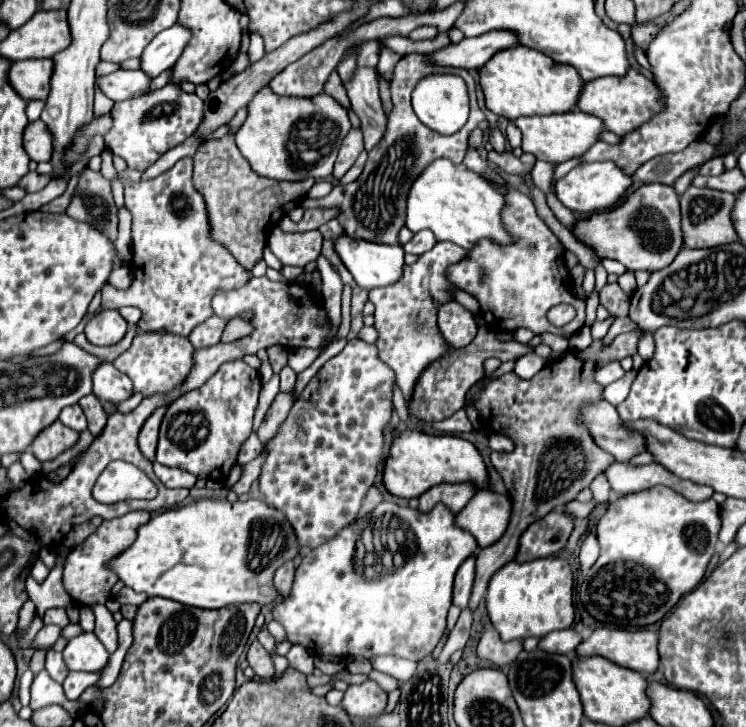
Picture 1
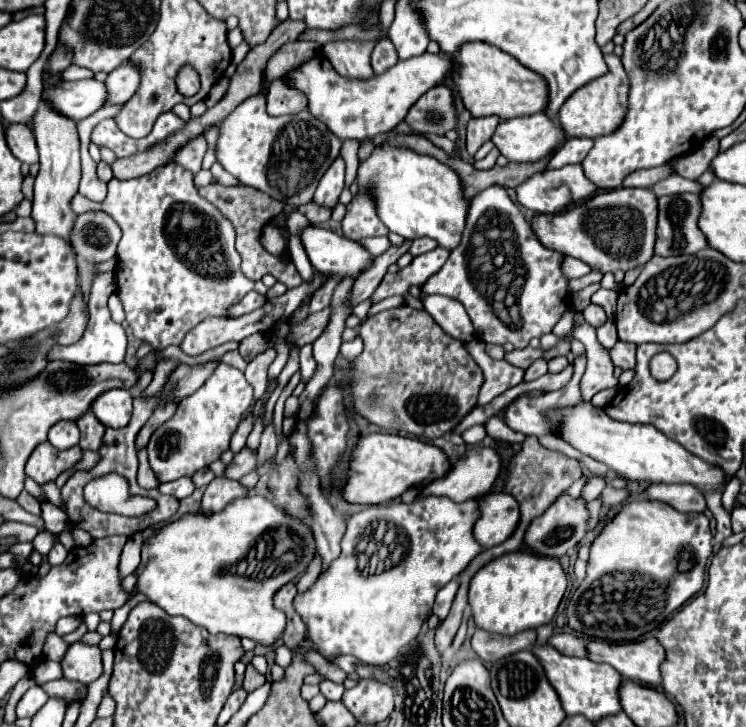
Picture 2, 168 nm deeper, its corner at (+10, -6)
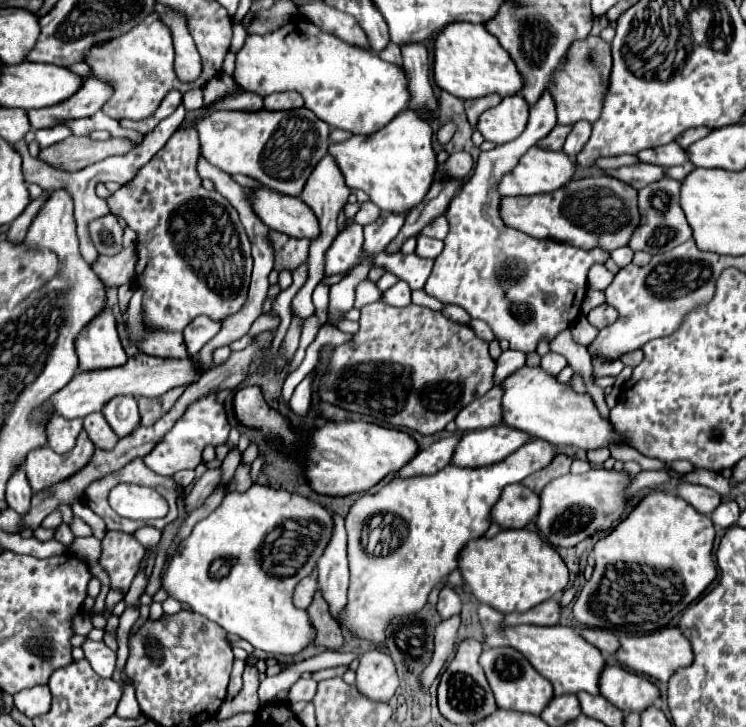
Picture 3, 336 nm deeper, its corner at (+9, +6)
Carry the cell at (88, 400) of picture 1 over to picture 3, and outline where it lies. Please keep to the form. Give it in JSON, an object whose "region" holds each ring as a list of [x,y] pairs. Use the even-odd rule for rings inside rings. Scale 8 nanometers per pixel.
{"region":[[[93,412],[93,414],[89,414],[85,418],[85,432],[89,434],[91,442],[97,448],[111,450],[117,444],[117,440],[119,440],[119,436],[111,430],[111,426],[107,424],[107,420],[103,418],[101,412]]]}

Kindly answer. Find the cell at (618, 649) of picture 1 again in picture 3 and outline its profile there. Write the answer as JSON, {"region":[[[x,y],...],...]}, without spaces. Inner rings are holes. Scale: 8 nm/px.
{"region":[[[663,626],[661,630],[653,632],[653,634],[645,634],[645,636],[621,636],[619,638],[619,650],[613,654],[615,662],[639,672],[639,674],[647,674],[659,682],[667,682],[669,676],[675,672],[675,668],[687,666],[693,660],[693,652],[691,652],[691,644],[687,642],[687,638],[675,628],[675,626]]]}

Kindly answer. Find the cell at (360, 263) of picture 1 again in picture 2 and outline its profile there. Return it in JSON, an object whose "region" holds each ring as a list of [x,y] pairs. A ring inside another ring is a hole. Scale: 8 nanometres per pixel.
{"region":[[[312,224],[300,230],[300,242],[308,258],[312,258],[310,262],[314,270],[332,274],[336,278],[362,274],[374,258],[354,240],[348,240],[344,236],[334,234],[332,230],[318,228]]]}

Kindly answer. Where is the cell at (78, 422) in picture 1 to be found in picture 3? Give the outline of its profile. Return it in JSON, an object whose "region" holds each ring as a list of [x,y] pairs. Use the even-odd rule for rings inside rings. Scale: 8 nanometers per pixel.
{"region":[[[55,416],[49,424],[47,424],[47,444],[59,452],[65,454],[75,446],[75,440],[79,436],[79,432],[83,430],[83,420],[67,420],[61,416]]]}

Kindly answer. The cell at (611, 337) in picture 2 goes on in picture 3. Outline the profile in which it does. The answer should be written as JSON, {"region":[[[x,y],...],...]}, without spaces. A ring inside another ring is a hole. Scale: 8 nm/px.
{"region":[[[592,358],[593,371],[597,377],[613,376],[616,377],[624,368],[620,359],[614,361],[603,361],[600,358]]]}

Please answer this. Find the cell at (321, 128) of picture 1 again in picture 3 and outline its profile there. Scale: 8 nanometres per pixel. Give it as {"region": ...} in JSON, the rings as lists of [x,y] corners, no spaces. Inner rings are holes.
{"region":[[[309,108],[295,110],[217,110],[203,118],[197,126],[201,152],[217,168],[229,174],[245,174],[263,186],[287,194],[301,196],[307,178],[329,150],[331,128],[319,120]]]}

